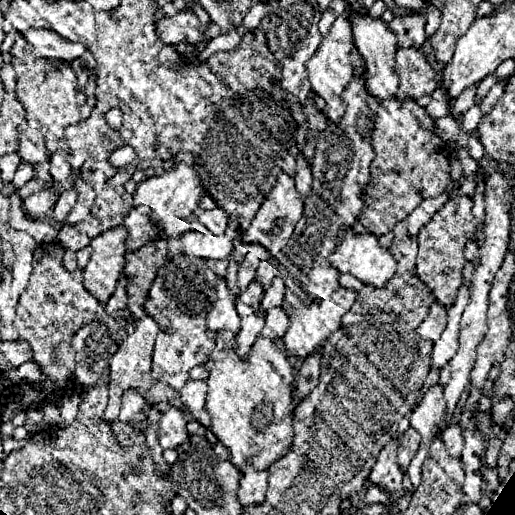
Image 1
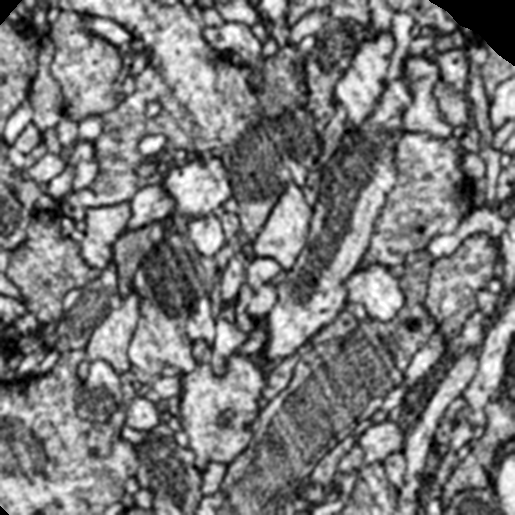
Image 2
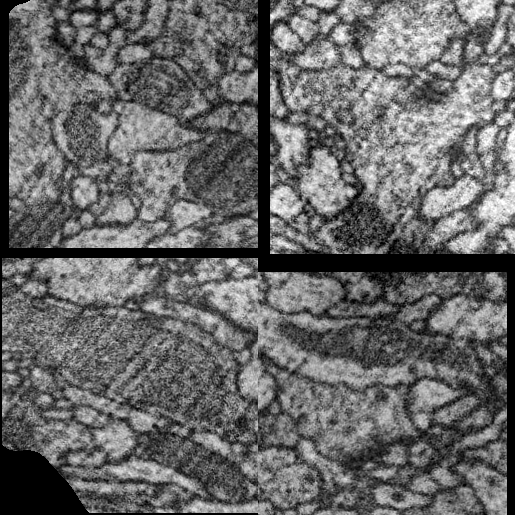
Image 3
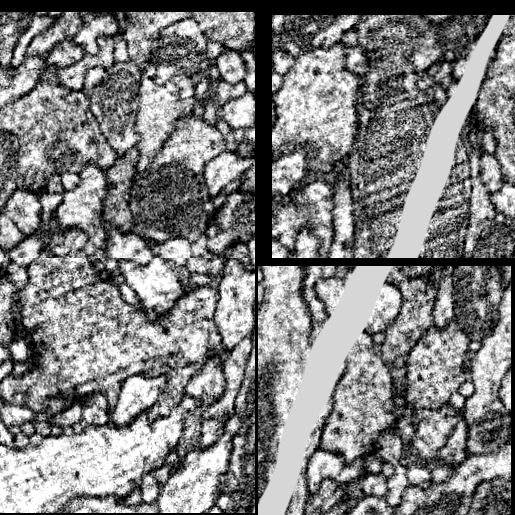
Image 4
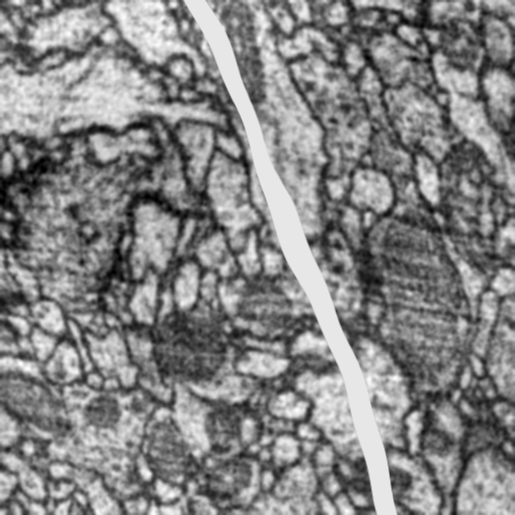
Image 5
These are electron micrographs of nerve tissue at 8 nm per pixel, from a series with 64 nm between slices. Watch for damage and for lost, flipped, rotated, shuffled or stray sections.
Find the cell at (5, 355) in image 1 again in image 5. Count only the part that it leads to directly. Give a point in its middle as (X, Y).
(137, 507)

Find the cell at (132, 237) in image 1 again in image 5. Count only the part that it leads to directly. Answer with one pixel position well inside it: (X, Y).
(144, 305)

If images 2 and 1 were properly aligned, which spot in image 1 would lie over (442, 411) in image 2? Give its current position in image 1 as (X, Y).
(481, 381)

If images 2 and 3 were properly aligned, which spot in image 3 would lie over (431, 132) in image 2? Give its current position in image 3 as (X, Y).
(421, 408)

